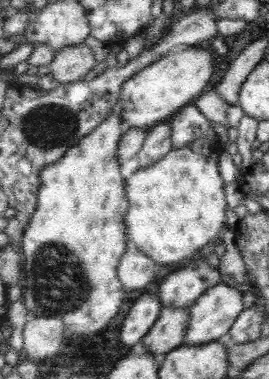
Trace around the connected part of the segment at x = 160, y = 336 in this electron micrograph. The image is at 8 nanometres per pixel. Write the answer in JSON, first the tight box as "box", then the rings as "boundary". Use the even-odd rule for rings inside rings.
{"box":[140,307,189,362],"boundary":[[[162,307],[161,315],[143,336],[140,349],[154,354],[157,362],[163,360],[167,352],[185,343],[189,321],[188,308]]]}

